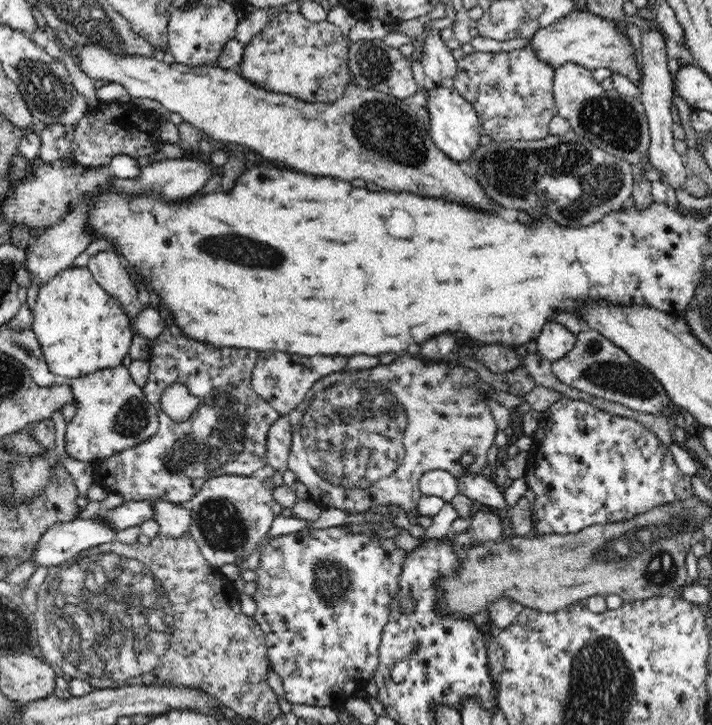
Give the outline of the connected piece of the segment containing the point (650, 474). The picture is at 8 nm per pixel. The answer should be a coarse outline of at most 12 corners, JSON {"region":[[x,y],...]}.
{"region":[[565,396],[524,474],[532,535],[694,495],[642,423]]}

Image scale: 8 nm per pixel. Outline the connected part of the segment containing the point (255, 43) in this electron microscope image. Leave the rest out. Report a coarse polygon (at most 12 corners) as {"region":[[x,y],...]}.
{"region":[[281,11],[236,68],[268,92],[334,104],[350,73],[329,21]]}

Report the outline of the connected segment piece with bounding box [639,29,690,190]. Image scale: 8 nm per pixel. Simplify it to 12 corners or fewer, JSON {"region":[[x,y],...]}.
{"region":[[641,34],[639,100],[651,166],[674,190],[690,173],[674,150],[673,82],[666,40]]}

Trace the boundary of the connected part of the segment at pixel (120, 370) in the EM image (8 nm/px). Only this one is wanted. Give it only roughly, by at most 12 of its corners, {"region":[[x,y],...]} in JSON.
{"region":[[123,365],[68,383],[65,451],[93,463],[152,438],[157,408]]}

